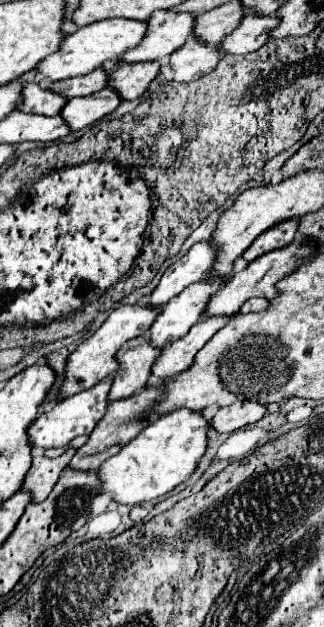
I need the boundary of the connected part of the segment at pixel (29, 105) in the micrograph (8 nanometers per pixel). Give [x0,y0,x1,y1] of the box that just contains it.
[18,80,66,116]

